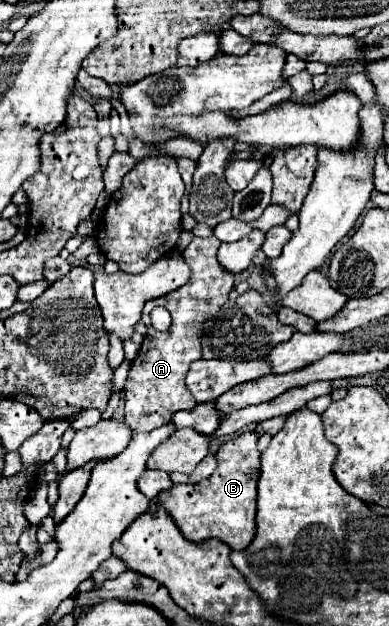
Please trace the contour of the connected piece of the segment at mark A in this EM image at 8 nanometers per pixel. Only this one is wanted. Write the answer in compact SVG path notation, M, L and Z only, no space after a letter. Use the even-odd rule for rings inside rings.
M194 237L194 241L182 251L184 261L192 267L192 279L188 285L160 297L152 299L142 309L142 321L148 327L148 335L142 341L142 347L138 351L138 357L132 361L132 369L126 381L124 397L126 397L126 425L134 433L148 433L154 427L166 425L168 419L182 409L194 409L198 403L192 397L192 393L186 387L186 373L190 369L190 363L200 359L200 327L206 321L206 317L212 317L220 311L220 307L228 301L228 293L234 287L234 275L228 275L222 271L222 267L216 263L216 251L220 247L220 241L216 237L200 239ZM154 307L166 307L172 315L172 325L168 331L156 331L150 325L150 311Z

